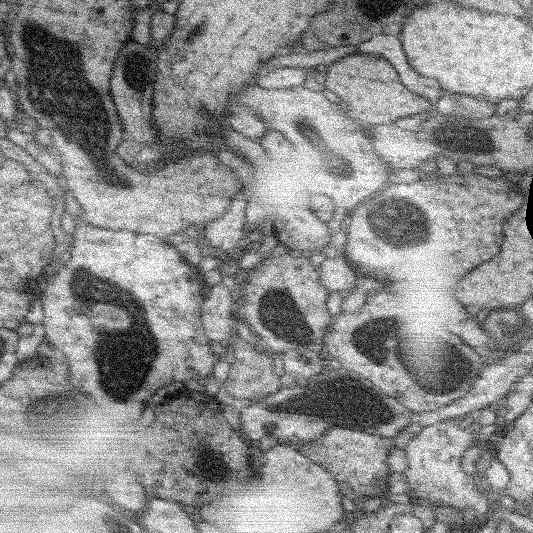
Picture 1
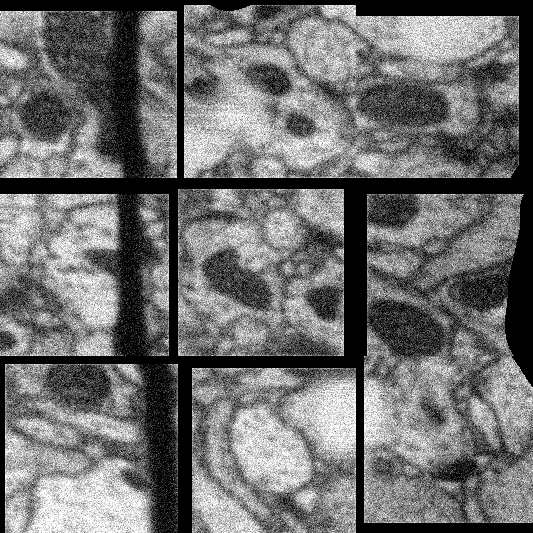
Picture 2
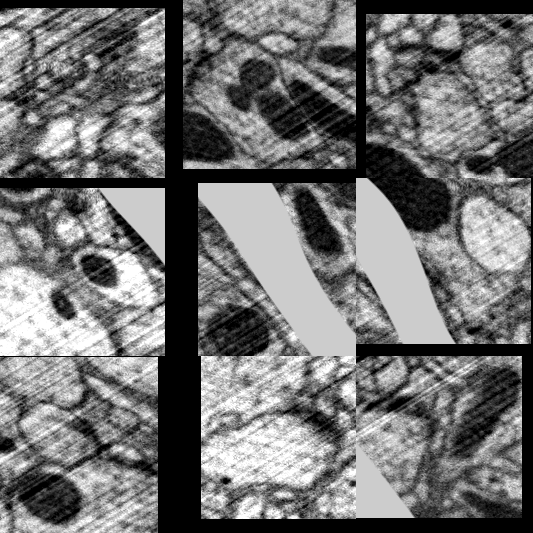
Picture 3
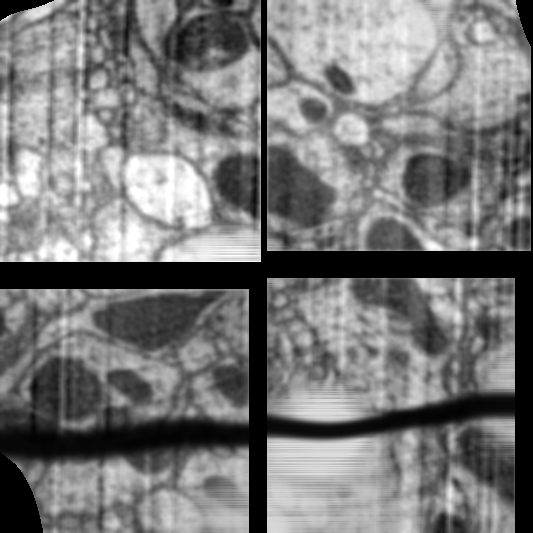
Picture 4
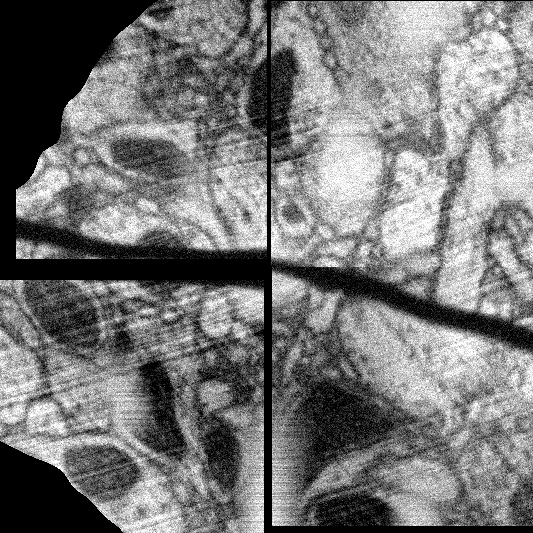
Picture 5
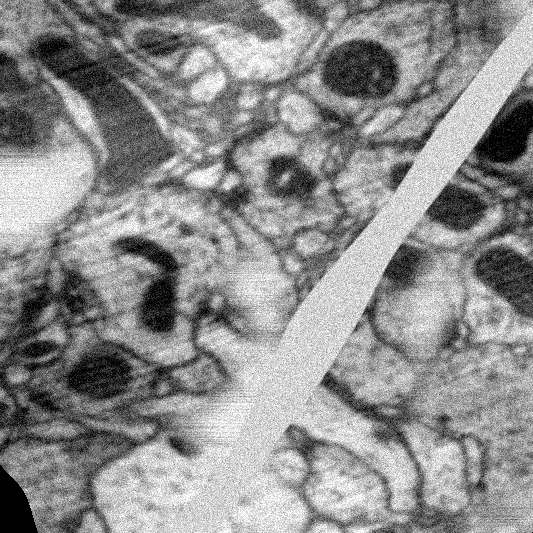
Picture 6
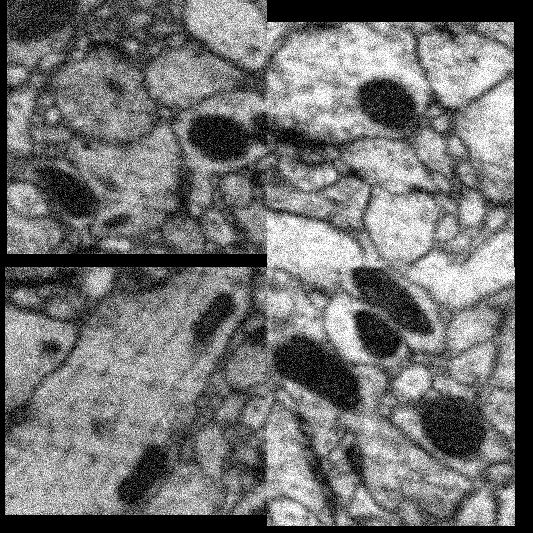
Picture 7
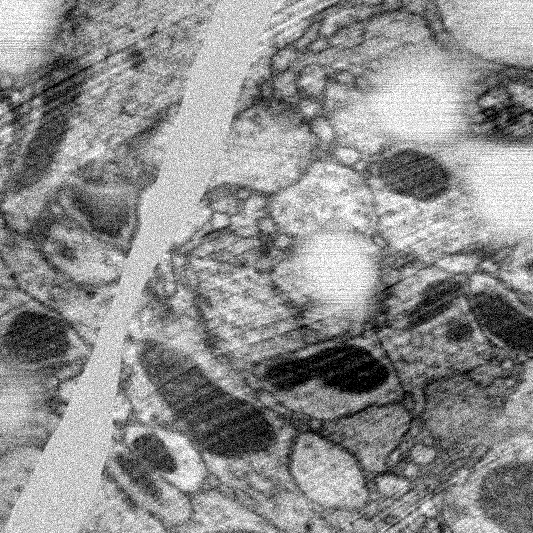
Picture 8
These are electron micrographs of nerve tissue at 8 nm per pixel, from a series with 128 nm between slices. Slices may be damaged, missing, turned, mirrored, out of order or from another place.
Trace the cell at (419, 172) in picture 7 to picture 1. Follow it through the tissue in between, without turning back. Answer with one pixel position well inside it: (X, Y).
(502, 141)

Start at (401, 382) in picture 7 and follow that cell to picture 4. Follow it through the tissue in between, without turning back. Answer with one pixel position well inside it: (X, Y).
(353, 130)

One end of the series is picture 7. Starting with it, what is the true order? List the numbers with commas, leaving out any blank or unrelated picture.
7, 8, 3, 4, 1, 2, 6, 5

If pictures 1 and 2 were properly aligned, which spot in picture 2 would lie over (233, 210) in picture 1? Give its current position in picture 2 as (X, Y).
(189, 171)

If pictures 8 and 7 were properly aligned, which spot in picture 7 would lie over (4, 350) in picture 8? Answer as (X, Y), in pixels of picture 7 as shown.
(489, 421)

